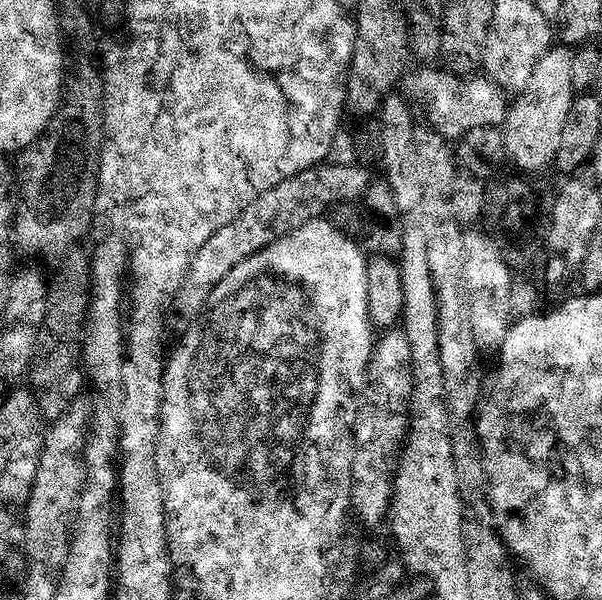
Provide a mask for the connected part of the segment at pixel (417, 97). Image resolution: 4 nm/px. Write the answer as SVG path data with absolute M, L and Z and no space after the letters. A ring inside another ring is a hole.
M424 66L421 70L409 69L402 79L402 86L413 103L421 102L424 105L432 121L429 122L431 129L437 130L443 138L449 140L459 140L468 129L499 127L508 116L509 95L487 76L461 76L447 68L431 70Z

